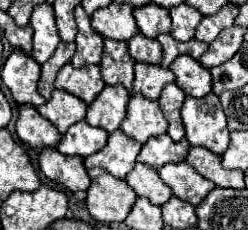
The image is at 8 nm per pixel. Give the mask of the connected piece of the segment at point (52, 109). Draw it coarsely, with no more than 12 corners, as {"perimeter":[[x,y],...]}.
{"perimeter":[[55,90],[37,110],[65,134],[85,120],[87,104]]}

